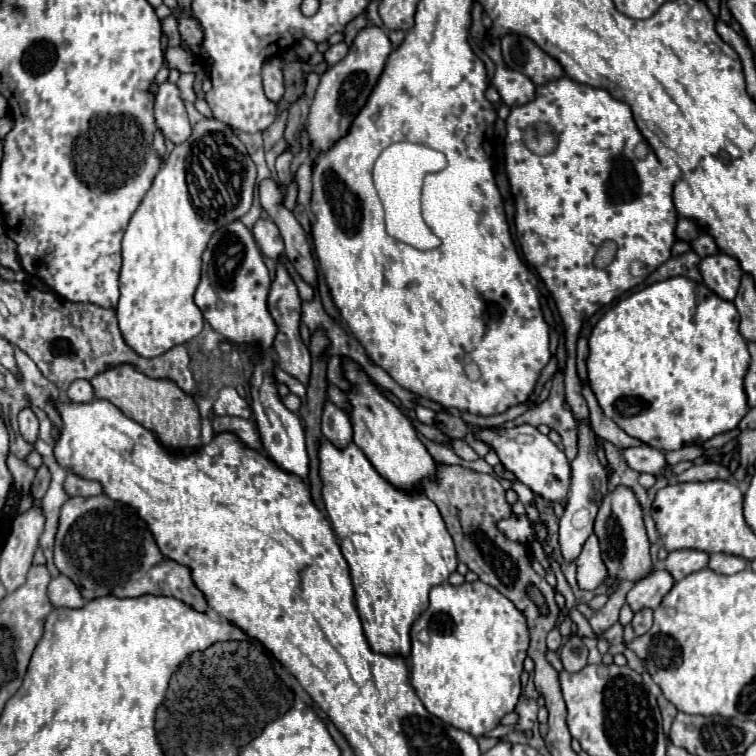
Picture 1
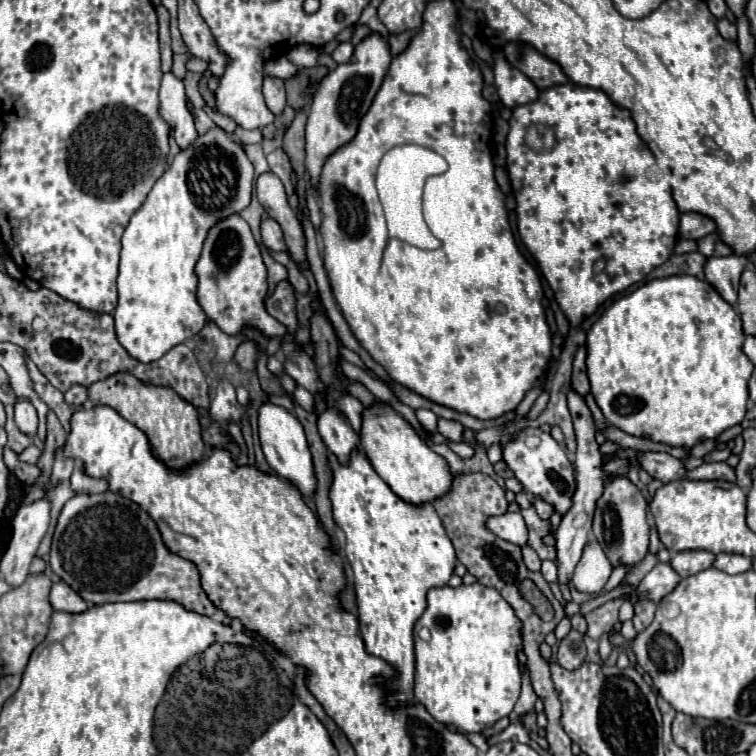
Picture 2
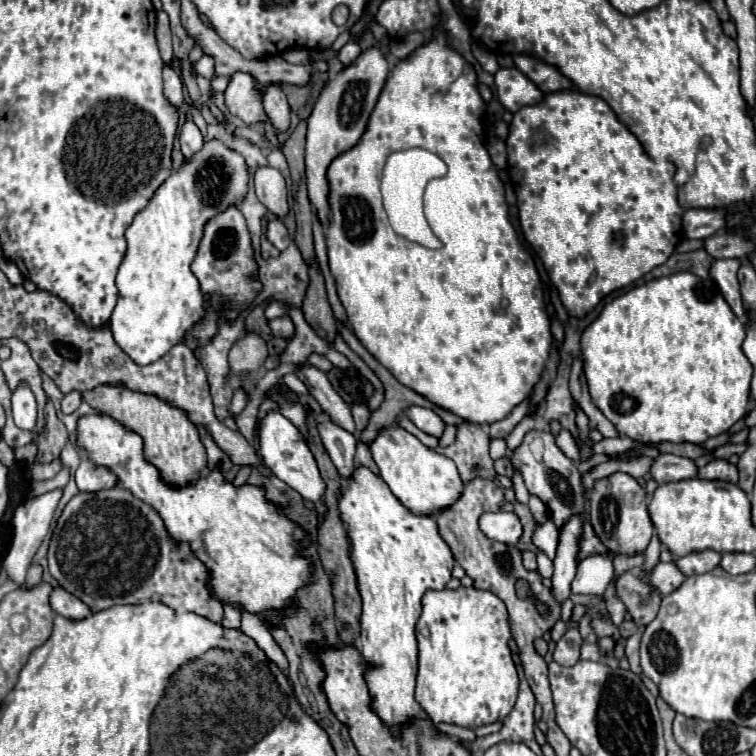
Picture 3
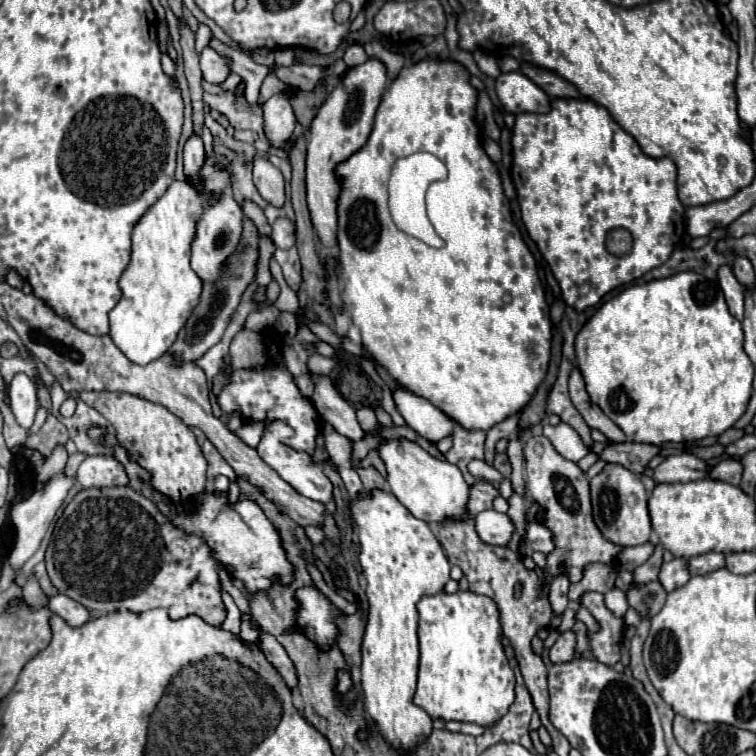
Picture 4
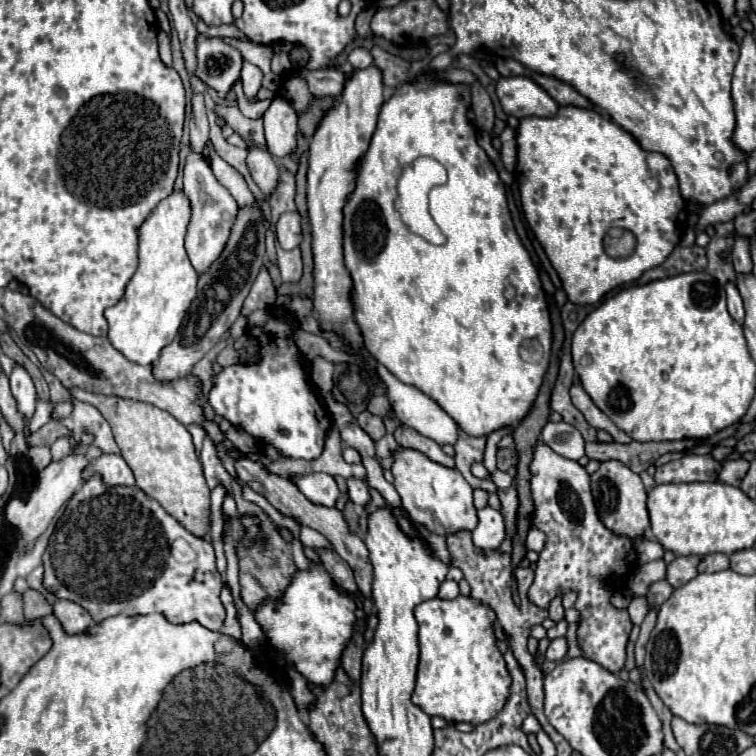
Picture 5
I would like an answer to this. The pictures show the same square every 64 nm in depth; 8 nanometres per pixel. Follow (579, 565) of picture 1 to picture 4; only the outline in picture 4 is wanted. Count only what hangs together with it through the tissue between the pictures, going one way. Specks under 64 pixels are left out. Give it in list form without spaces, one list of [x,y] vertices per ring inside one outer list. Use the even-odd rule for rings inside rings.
[[[590,564],[584,570],[584,578],[576,584],[570,586],[568,590],[568,600],[576,602],[582,592],[586,590],[596,590],[596,592],[608,592],[614,588],[614,578],[616,578],[616,570],[608,564]]]

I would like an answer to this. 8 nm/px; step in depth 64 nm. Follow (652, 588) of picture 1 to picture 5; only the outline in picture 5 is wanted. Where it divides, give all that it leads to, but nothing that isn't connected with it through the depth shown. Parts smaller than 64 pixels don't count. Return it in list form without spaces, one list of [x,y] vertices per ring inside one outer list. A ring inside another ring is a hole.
[[[678,556],[672,564],[668,564],[668,576],[666,580],[678,588],[692,580],[698,574],[698,564],[704,560],[704,556]]]

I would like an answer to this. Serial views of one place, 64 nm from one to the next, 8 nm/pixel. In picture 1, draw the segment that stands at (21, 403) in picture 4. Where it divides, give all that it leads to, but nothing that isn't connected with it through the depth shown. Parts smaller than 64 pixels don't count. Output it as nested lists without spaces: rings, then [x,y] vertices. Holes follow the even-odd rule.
[[[22,408],[20,410],[18,426],[20,426],[20,434],[24,436],[24,440],[28,440],[30,444],[34,444],[38,440],[38,418],[32,412],[32,408]]]

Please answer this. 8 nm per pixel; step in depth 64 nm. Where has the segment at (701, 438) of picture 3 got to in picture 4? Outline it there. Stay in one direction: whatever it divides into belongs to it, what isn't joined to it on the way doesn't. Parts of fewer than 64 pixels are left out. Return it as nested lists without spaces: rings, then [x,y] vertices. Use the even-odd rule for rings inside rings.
[[[680,272],[662,280],[652,280],[646,284],[634,284],[622,290],[612,300],[604,302],[594,316],[580,328],[576,334],[576,360],[582,378],[586,378],[586,390],[590,400],[602,408],[602,412],[628,436],[632,442],[646,442],[646,444],[664,444],[664,442],[692,442],[706,436],[718,436],[724,430],[732,428],[734,422],[746,412],[748,400],[752,396],[752,378],[754,378],[754,364],[750,362],[748,354],[744,352],[744,332],[742,324],[728,312],[722,288],[716,282],[708,282],[698,272]]]

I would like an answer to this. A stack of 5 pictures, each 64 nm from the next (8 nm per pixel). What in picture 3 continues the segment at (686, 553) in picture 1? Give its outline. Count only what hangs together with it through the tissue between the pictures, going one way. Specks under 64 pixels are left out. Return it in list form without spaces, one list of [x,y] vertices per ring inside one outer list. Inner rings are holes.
[[[704,550],[704,552],[692,552],[688,556],[676,558],[678,568],[684,572],[684,576],[694,576],[694,574],[706,574],[714,570],[720,564],[720,552],[714,550]]]

